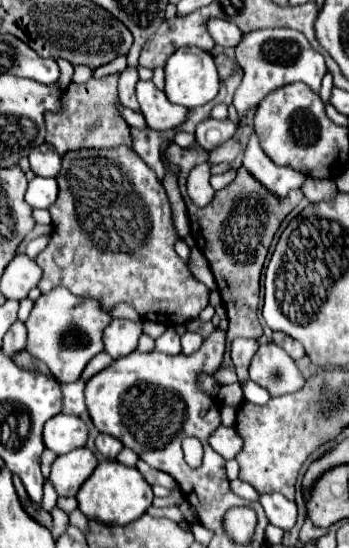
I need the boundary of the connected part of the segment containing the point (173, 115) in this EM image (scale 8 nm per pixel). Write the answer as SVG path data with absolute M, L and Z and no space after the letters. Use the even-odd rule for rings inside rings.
M139 81L137 83L137 101L141 105L141 113L147 125L155 131L169 131L177 129L185 123L189 109L181 105L173 105L167 101L165 93L159 91L153 81Z

